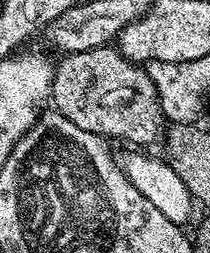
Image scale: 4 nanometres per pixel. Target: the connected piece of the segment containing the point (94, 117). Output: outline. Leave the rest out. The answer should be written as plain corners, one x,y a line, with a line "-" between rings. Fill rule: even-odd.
114,45
98,46
58,59
51,81
50,101
65,120
73,120
85,132
101,134
108,140
124,138
135,148
149,148
165,134
163,109
153,80
146,69
119,53

